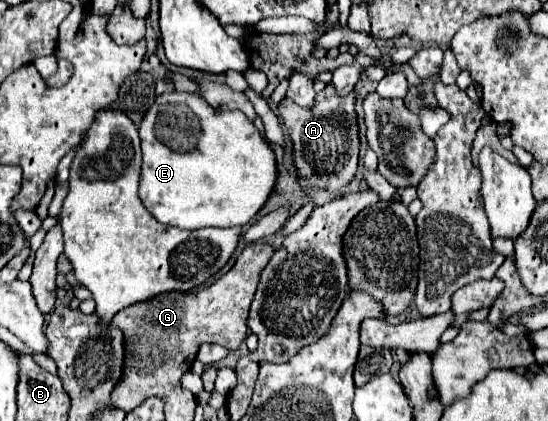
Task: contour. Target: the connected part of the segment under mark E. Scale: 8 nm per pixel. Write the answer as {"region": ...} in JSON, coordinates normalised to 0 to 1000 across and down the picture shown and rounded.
{"region":[[[299,219],[266,261],[252,318],[259,333],[259,404],[252,466],[266,499],[296,532],[332,546],[376,537],[445,537],[485,485],[504,437],[504,380],[493,342],[474,328],[471,304],[431,266],[398,266],[372,233],[347,219]]]}

